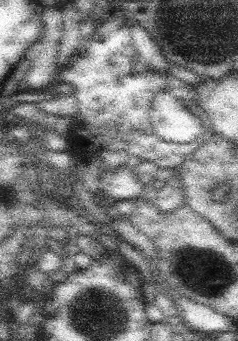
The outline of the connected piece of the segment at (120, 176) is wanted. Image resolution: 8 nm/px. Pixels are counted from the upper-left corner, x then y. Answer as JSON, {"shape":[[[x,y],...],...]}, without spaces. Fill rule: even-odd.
{"shape":[[[126,165],[112,171],[104,171],[99,179],[99,193],[112,196],[114,200],[134,200],[142,196],[145,185],[134,174],[134,170]]]}

